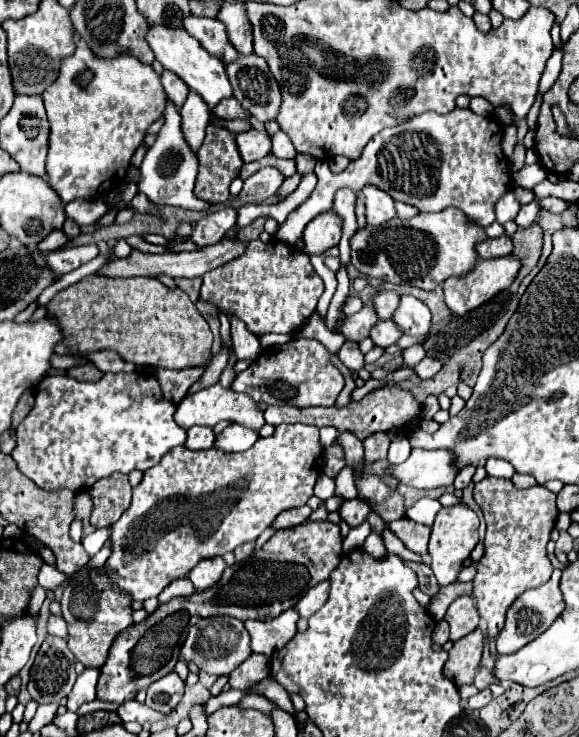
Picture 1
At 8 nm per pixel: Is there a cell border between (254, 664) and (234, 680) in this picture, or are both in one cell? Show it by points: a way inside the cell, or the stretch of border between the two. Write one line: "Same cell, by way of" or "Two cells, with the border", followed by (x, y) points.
Same cell, by way of (235, 680)

